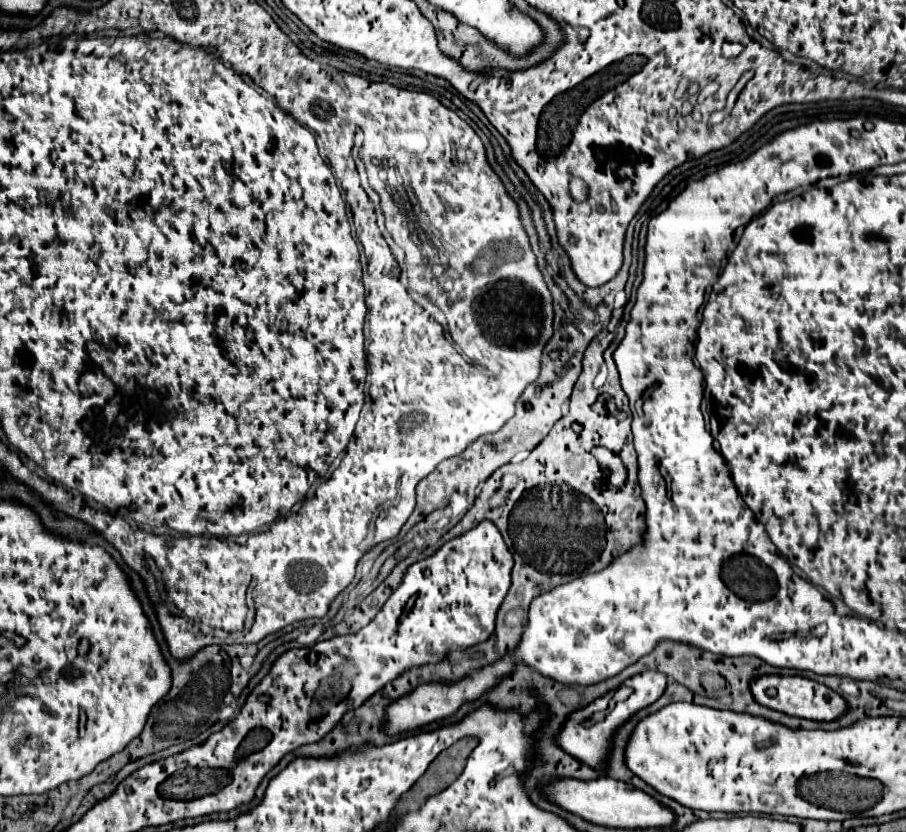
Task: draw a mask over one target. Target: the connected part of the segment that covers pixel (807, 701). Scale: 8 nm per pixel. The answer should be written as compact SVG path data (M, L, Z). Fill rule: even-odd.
M763 675L751 683L751 693L763 707L809 721L837 721L847 713L847 701L839 693L801 675Z

